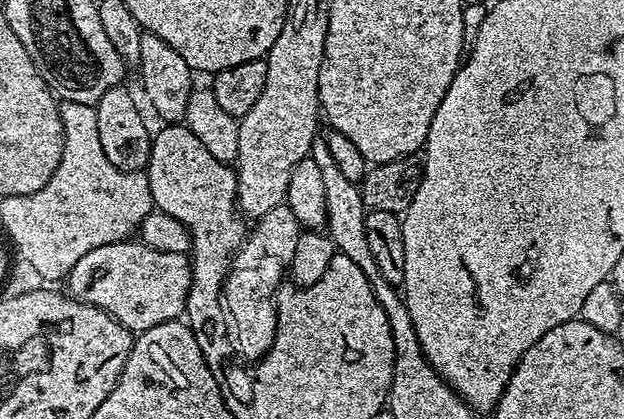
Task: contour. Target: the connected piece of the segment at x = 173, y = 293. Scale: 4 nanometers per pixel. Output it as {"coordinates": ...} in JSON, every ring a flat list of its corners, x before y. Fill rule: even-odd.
{"coordinates":[[130,238,107,246,95,246,67,277,68,295,103,310,129,332,140,334,163,322,178,319,185,312,193,265,184,252,160,252]]}

